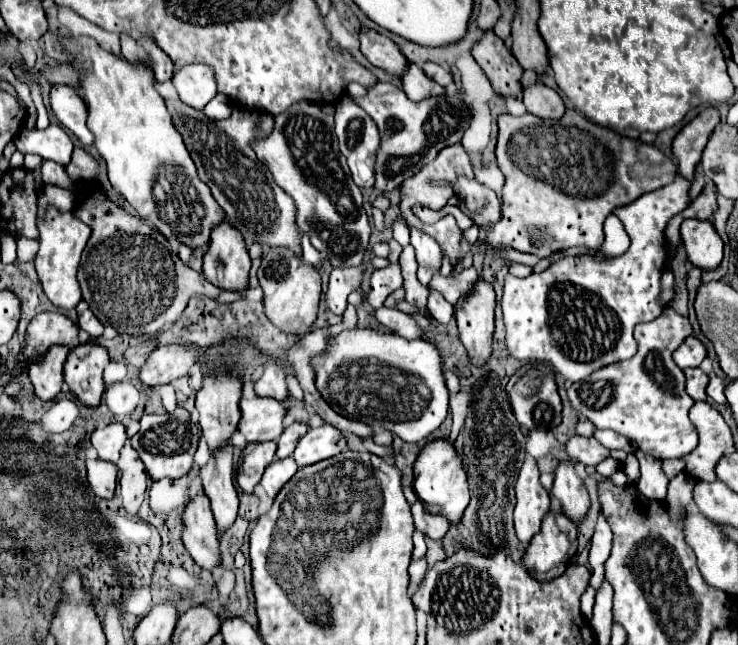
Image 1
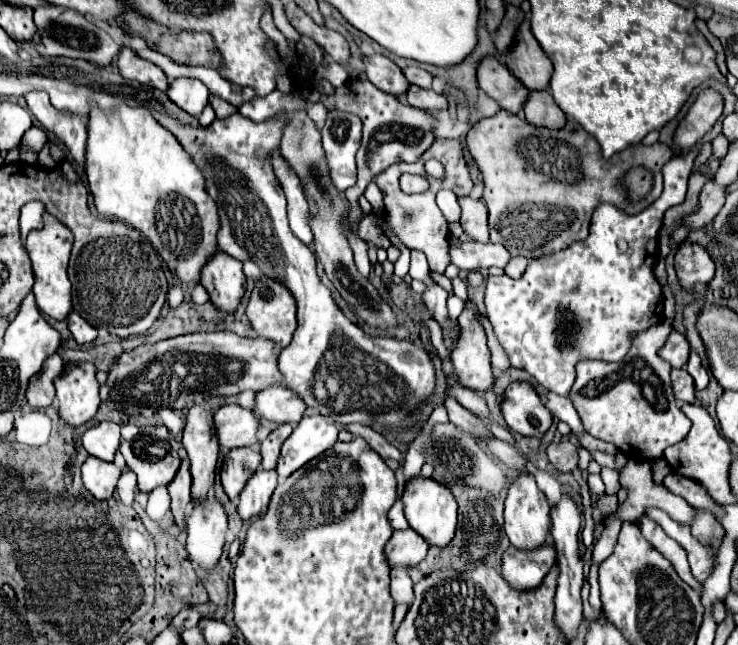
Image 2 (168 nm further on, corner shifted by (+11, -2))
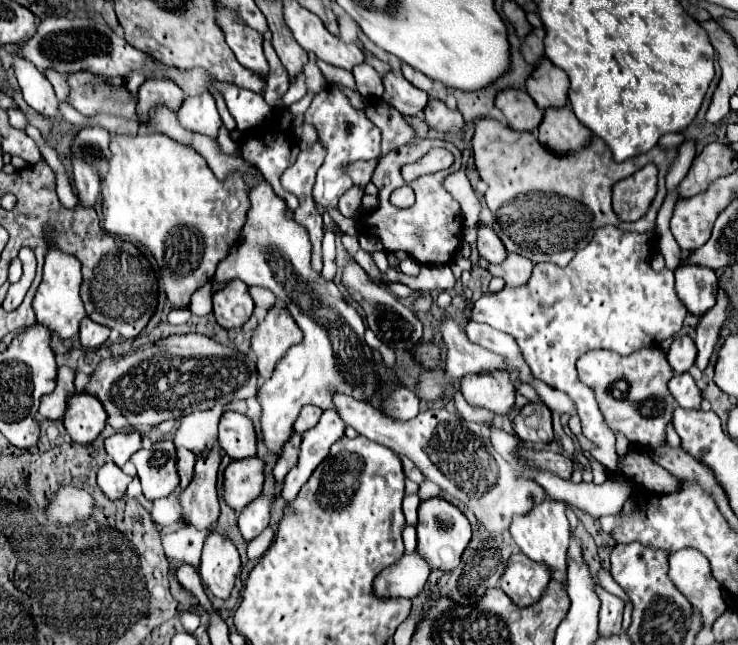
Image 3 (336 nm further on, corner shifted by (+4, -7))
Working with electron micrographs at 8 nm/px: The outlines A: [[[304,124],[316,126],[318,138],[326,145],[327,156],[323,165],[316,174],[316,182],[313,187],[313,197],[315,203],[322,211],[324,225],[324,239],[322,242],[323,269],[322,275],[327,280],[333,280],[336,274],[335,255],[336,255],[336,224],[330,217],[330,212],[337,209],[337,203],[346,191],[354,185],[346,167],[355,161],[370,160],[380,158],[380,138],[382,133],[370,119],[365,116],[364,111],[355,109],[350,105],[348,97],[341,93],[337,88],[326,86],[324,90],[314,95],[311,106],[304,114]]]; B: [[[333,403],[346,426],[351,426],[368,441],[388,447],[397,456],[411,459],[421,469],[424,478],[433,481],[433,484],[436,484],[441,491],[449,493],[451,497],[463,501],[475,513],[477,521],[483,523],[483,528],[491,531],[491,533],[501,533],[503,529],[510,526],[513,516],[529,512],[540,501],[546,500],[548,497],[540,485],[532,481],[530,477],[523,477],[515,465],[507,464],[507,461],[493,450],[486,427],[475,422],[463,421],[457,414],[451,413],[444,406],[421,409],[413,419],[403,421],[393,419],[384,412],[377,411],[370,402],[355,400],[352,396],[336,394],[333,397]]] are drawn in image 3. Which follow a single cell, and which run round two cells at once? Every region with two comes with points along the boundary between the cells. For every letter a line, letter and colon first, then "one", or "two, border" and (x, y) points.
A: one
B: one

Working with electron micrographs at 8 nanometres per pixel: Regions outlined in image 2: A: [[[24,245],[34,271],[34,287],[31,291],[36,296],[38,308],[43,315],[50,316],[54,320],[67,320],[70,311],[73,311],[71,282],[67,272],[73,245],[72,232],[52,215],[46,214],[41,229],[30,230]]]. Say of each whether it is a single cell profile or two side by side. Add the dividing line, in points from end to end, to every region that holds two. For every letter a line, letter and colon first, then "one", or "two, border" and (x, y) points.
A: one

